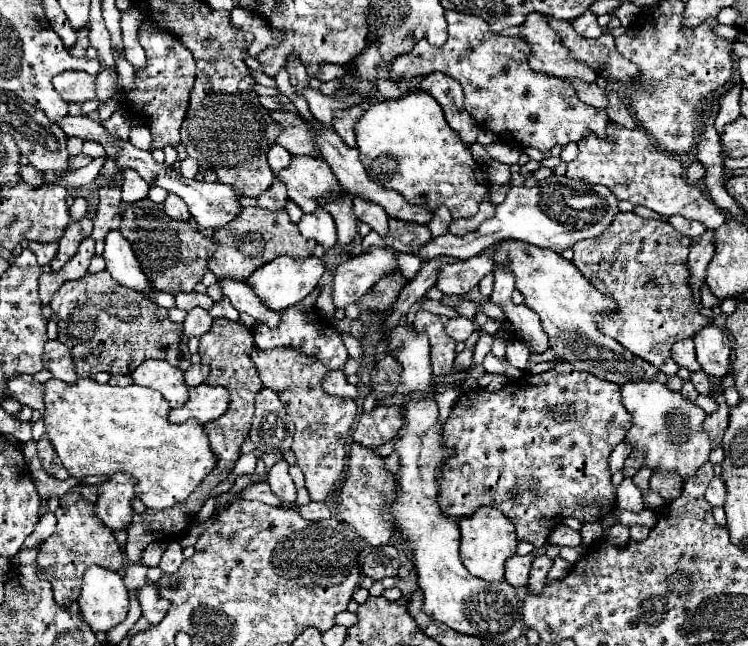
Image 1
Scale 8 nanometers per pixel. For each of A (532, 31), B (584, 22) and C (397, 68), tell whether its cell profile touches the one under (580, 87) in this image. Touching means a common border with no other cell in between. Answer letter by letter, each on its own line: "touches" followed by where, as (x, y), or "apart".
A: touches (581, 80)
B: apart
C: touches (581, 99)

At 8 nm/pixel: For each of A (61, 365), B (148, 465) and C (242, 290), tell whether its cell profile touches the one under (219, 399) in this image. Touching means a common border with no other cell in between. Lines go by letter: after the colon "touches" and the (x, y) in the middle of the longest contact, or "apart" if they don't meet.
A: apart
B: touches (185, 421)
C: apart

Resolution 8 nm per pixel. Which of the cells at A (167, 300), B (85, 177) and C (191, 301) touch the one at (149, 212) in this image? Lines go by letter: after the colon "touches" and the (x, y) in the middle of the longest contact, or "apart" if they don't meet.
A: touches (162, 291)
B: apart
C: touches (183, 291)

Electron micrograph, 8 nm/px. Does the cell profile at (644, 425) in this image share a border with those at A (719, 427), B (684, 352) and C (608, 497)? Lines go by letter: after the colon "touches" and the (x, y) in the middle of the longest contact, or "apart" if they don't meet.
A: touches (707, 431)
B: apart
C: touches (626, 411)

